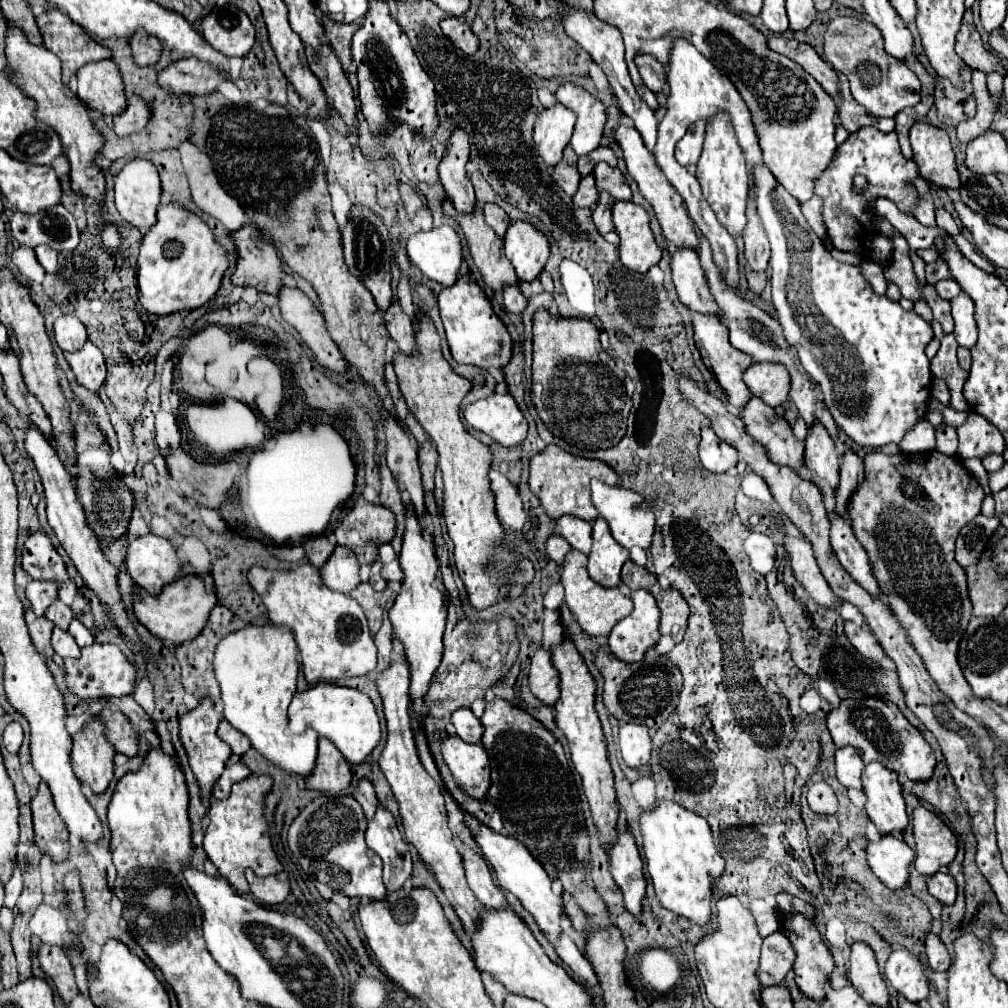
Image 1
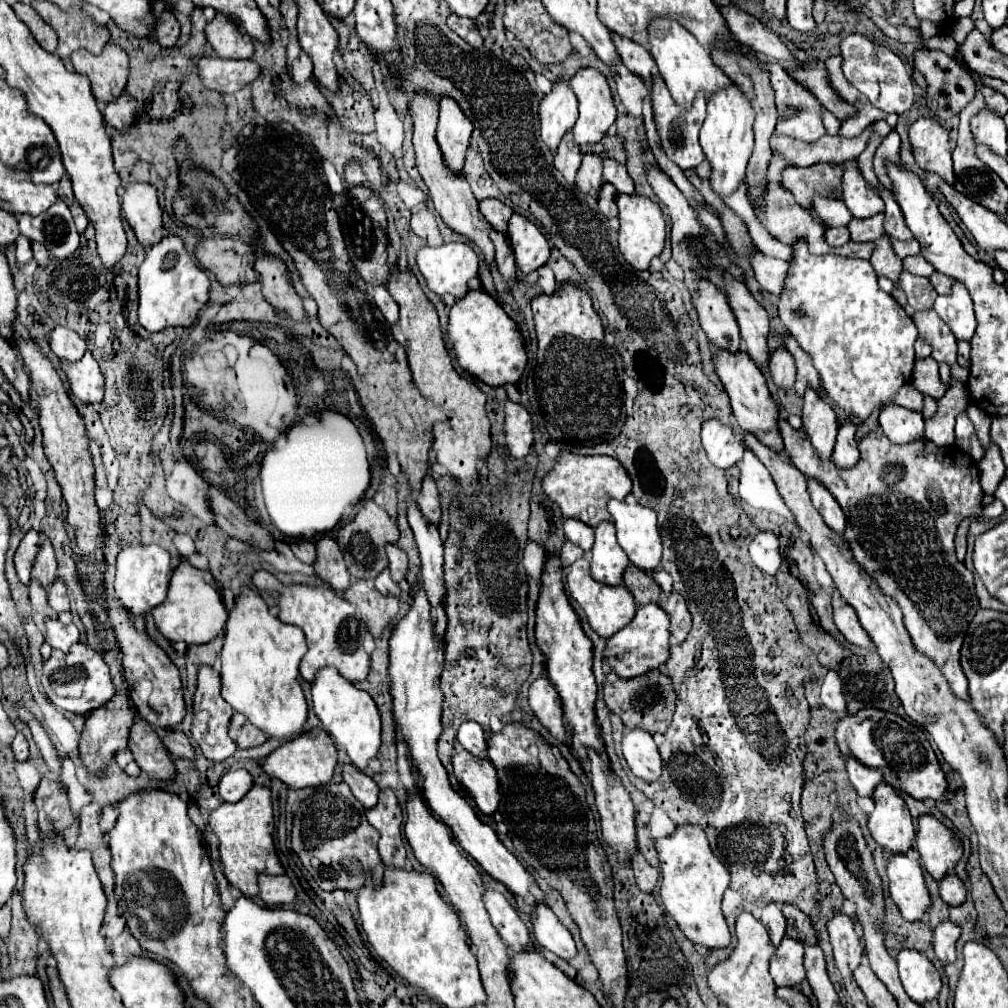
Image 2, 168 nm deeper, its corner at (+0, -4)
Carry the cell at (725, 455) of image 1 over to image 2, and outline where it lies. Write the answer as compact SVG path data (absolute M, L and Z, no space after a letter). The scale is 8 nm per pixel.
M715 417L705 421L701 429L701 439L709 461L719 469L733 467L745 453L745 445L739 435L735 435L731 427L727 427Z

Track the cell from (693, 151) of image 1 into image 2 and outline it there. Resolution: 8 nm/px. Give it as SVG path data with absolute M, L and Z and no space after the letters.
M653 77L653 89L651 89L651 103L653 103L653 115L655 115L655 125L657 125L657 133L661 137L661 145L667 153L667 157L677 163L683 171L685 169L693 169L697 167L703 159L705 153L699 145L699 129L705 121L705 95L697 93L697 101L693 101L693 109L681 109L681 105L677 105L667 89L667 85L663 83L661 77Z

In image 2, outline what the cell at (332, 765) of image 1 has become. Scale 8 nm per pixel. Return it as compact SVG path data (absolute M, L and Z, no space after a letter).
M311 729L301 733L297 739L283 743L275 751L271 751L267 757L259 761L259 765L269 777L277 777L279 781L287 783L293 789L319 787L319 785L331 783L333 771L337 765L337 751L335 751L333 739L323 729Z

